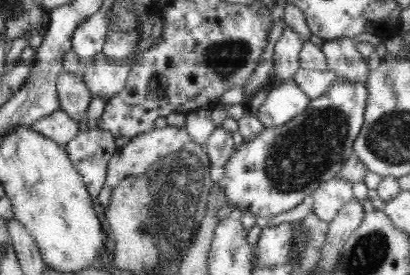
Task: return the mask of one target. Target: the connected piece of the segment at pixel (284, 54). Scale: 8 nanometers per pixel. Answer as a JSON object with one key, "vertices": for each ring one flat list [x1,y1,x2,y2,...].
{"vertices":[[286,26,274,47,274,77,271,83,284,84,295,76,300,68,300,52,303,43,307,41,322,46,324,39,311,35,311,38,301,38,294,30]]}

